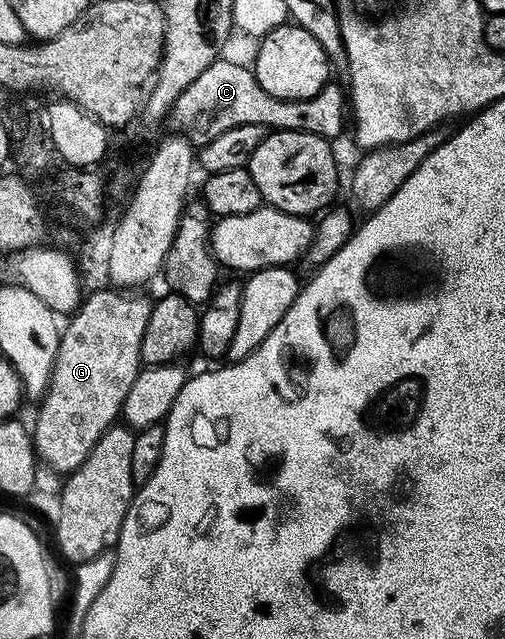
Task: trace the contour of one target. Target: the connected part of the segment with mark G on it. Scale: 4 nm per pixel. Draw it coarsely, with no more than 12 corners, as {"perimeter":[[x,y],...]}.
{"perimeter":[[87,292],[32,424],[69,475],[119,420],[151,298]]}

